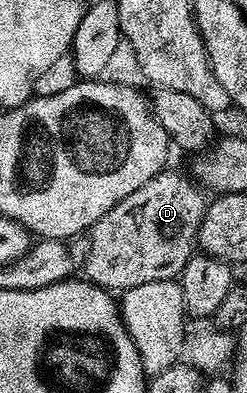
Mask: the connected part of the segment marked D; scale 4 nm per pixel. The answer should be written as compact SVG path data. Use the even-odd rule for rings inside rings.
M170 167L164 168L136 192L129 193L125 200L109 209L89 229L89 255L83 261L84 276L99 287L119 293L152 281L175 279L195 253L200 223L208 202L204 190L186 172L183 174Z

